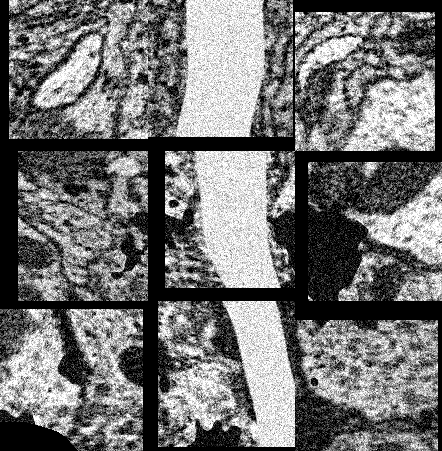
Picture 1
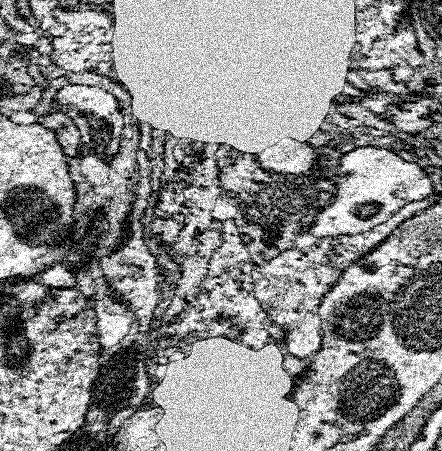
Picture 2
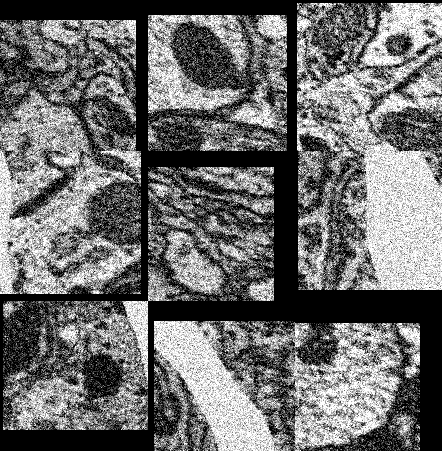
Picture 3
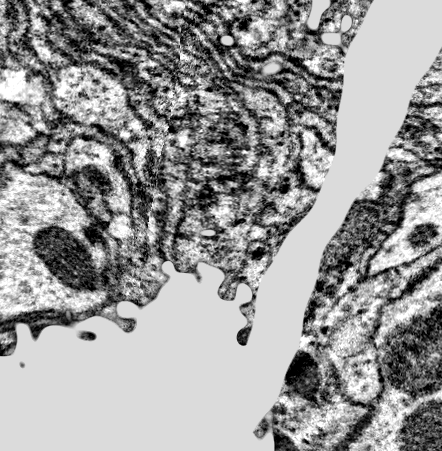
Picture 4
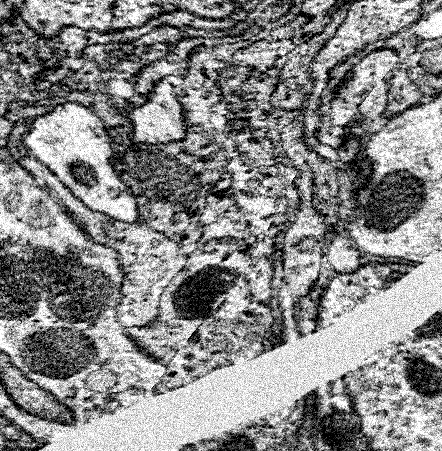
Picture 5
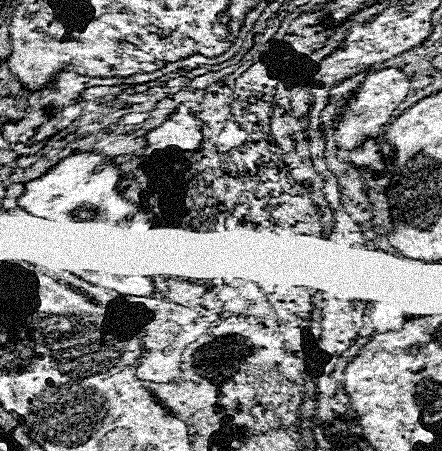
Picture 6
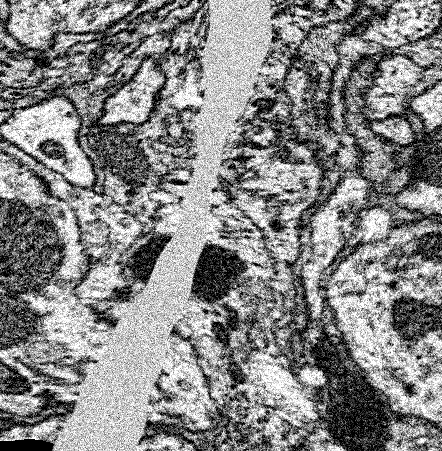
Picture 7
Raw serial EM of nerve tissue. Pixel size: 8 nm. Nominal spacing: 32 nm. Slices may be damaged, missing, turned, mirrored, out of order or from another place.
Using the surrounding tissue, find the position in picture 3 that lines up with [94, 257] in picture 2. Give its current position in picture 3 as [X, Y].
[279, 102]

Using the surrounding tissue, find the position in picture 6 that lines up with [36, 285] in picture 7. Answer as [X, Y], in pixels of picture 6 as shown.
[103, 369]

